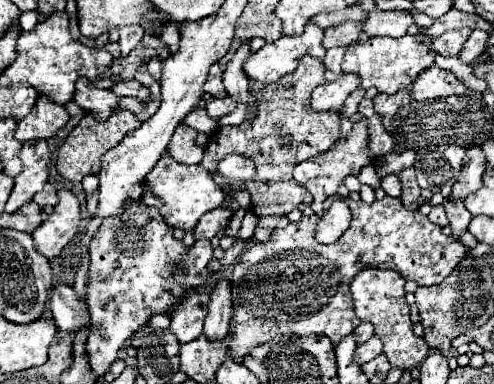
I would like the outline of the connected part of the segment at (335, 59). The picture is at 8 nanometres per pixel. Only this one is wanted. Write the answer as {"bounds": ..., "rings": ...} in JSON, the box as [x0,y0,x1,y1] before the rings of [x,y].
{"bounds":[323,47,347,73],"rings":[[[335,47],[335,49],[329,49],[327,55],[325,55],[325,61],[323,61],[325,67],[327,67],[329,71],[333,71],[333,73],[341,73],[341,59],[343,59],[345,51],[347,51],[347,47]]]}

